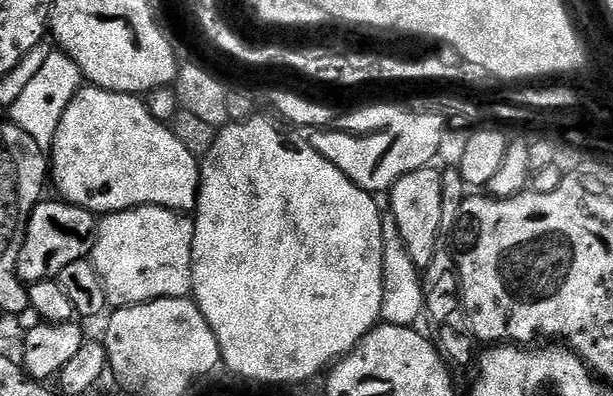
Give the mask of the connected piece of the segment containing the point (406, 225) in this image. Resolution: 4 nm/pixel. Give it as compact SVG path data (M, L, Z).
M436 167L420 168L411 174L407 174L403 178L399 178L399 182L395 182L392 188L387 193L389 199L389 208L391 218L397 223L399 234L403 238L403 242L407 246L407 254L411 254L411 262L415 262L418 270L424 270L429 267L429 263L433 260L434 254L439 251L437 239L441 236L441 223L445 220L445 212L447 206L443 202L443 176L439 171L436 172Z

